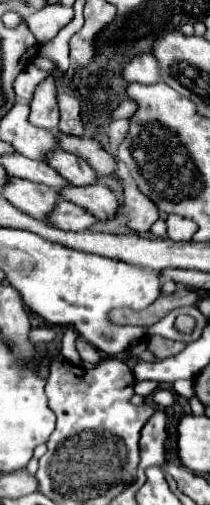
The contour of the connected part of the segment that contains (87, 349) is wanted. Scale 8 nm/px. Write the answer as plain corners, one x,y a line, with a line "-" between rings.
77,339
77,351
79,351
79,355
81,355
81,359
85,361
85,363
91,363
91,365
99,365
101,361
103,361
103,357
101,357
101,353
91,345
91,343
87,343
85,339

